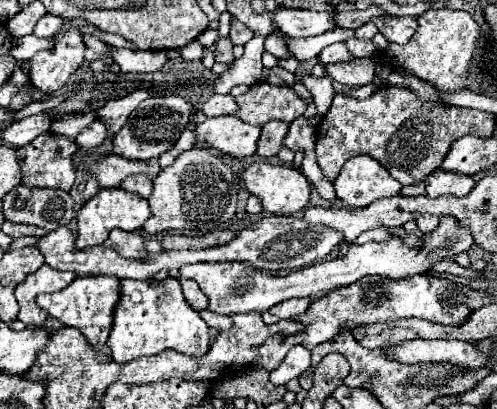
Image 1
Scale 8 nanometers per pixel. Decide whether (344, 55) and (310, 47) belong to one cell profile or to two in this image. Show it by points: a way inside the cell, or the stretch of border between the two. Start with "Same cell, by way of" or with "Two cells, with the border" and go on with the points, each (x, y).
Two cells, with the border (319, 56), (320, 52), (322, 52), (322, 50), (324, 48), (327, 48), (329, 45), (338, 42), (346, 43)

